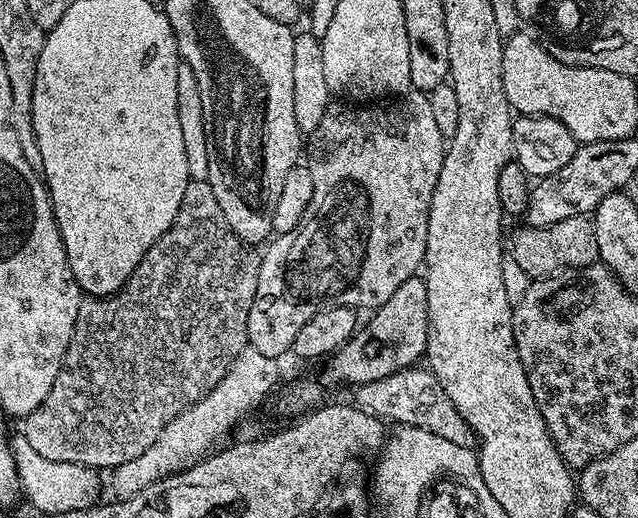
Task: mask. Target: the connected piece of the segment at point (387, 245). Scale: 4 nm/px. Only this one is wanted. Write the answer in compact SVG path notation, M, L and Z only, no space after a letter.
M406 92L388 97L386 100L367 100L362 104L355 100L332 101L321 119L321 124L317 124L317 128L309 135L309 150L310 146L309 165L313 176L313 200L309 200L307 210L303 213L302 220L293 228L293 232L272 237L271 247L267 251L262 251L257 276L257 296L253 300L253 308L249 308L249 345L257 348L257 352L262 352L264 356L276 360L282 359L282 354L286 355L290 351L293 340L297 340L297 332L301 332L301 327L308 320L313 320L315 313L323 306L354 306L359 312L374 311L376 306L385 304L385 300L389 300L389 296L393 296L393 292L397 292L397 288L401 288L405 280L420 273L425 256L425 236L429 232L429 208L433 200L433 188L437 188L437 176L441 176L445 139L441 128L437 128L427 94Z

